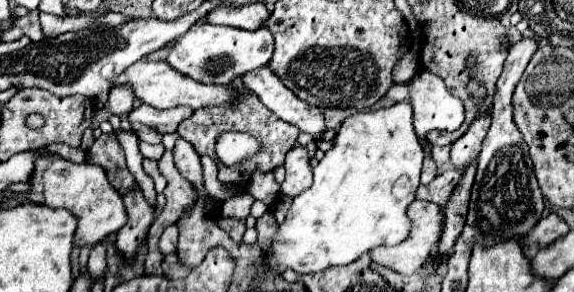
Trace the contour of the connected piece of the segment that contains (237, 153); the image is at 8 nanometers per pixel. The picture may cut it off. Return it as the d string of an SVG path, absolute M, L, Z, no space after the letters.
M224 131L216 142L216 154L220 163L224 165L236 165L242 163L256 153L262 151L262 145L250 135L240 131Z

